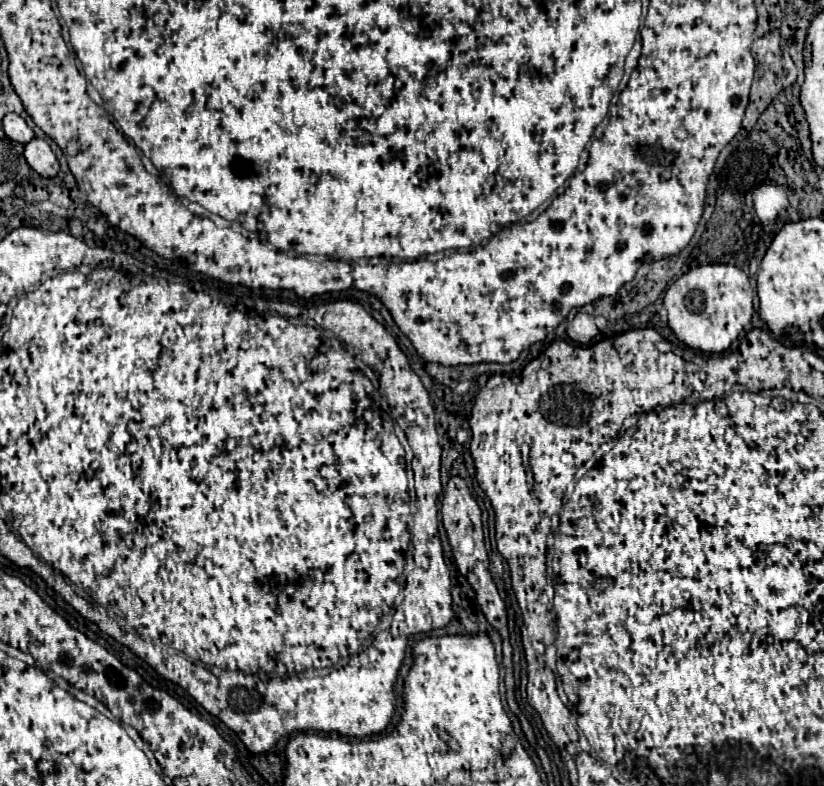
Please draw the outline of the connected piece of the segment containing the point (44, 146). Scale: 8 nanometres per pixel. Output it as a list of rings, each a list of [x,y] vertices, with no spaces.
[[[40,138],[30,140],[24,146],[24,158],[26,158],[28,166],[44,178],[52,178],[60,170],[58,160],[56,160],[56,156],[54,156],[54,152],[46,140],[40,140]]]

